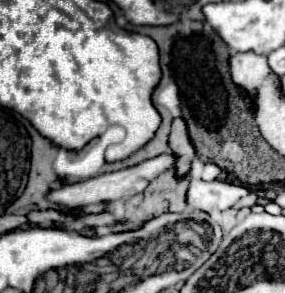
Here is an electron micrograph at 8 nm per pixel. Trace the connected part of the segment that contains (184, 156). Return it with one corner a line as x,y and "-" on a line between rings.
181,117
173,121
171,135
169,135
169,147
171,147
171,151
177,155
177,173
179,173
179,175
189,173
191,159
193,159
193,155
195,155
195,147
193,147
193,143
191,143
187,125
185,125
185,121
183,121

